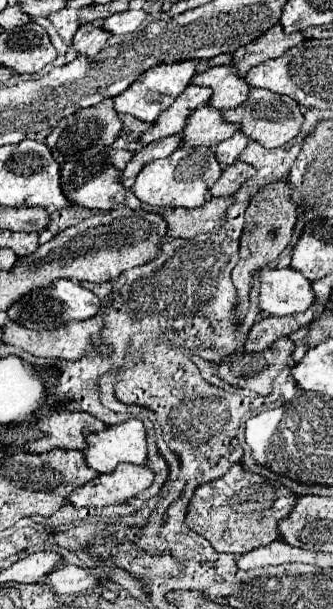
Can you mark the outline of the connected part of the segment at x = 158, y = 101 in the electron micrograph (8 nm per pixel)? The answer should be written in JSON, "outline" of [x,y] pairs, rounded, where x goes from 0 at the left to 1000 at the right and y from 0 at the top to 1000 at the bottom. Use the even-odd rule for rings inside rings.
{"outline":[[[586,100],[471,107],[447,117],[435,117],[375,153],[363,153],[339,163],[351,186],[387,186],[423,199],[459,202],[459,195],[471,195],[471,189],[483,189],[483,182],[495,182],[495,176],[508,176],[544,149],[556,149],[556,143],[574,136],[580,123],[586,123]]]}

